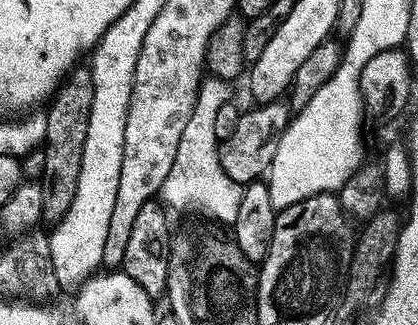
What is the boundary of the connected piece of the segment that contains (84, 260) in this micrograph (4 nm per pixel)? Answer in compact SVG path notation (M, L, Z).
M98 43L92 48L93 100L91 101L91 121L87 121L87 141L83 141L79 185L75 189L75 197L71 205L65 210L65 214L56 220L57 228L48 232L53 272L62 288L69 287L72 283L74 285L83 283L103 264L103 245L107 242L107 228L111 226L111 209L115 209L115 197L119 189L119 169L123 165L127 109L131 101L135 65L139 61L139 53L142 49L143 43L137 43L137 47L133 47L133 43L125 43L125 47L102 47Z

